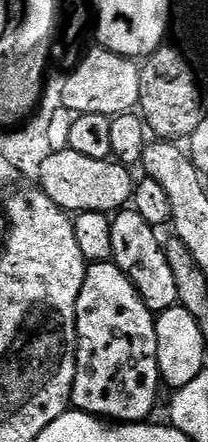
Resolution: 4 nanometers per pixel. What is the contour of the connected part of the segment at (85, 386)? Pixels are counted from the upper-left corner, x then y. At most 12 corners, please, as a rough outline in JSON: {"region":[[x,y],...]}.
{"region":[[114,261],[77,296],[71,406],[143,424],[156,315]]}

